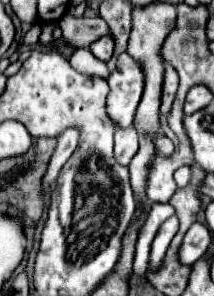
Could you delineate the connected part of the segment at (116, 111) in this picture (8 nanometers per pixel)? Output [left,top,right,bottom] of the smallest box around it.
[109,51,145,129]

